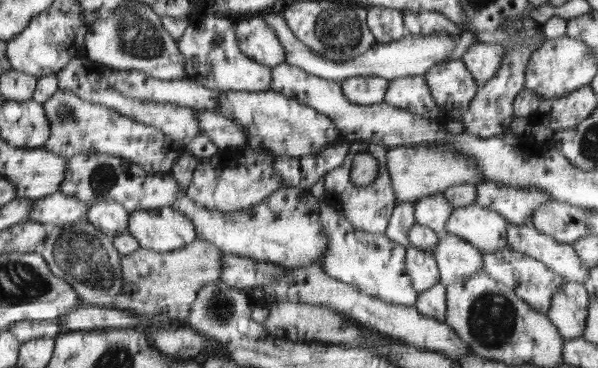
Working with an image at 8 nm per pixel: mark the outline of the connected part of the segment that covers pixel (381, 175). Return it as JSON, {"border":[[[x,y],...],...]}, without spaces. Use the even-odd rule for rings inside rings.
{"border":[[[352,142],[349,146],[349,152],[343,160],[343,164],[337,168],[333,168],[324,175],[325,183],[325,203],[339,214],[343,214],[345,218],[349,219],[359,230],[373,234],[385,234],[387,225],[390,224],[390,218],[394,214],[394,209],[397,208],[398,196],[391,186],[390,171],[387,170],[387,146],[379,146],[375,143]],[[359,152],[369,152],[373,158],[377,158],[379,162],[379,169],[377,169],[377,177],[375,181],[369,185],[355,185],[351,179],[351,166],[354,165],[355,154]]]}

